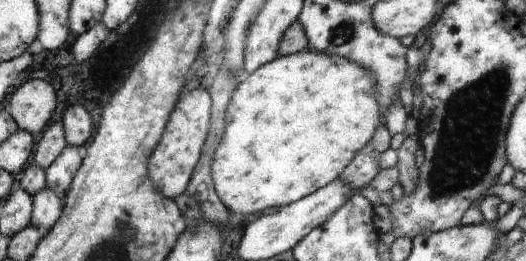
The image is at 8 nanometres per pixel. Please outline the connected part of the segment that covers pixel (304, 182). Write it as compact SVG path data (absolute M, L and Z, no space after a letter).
M306 48L302 52L278 56L271 60L270 63L260 67L258 71L244 75L233 90L230 104L228 104L225 112L225 131L212 159L211 177L213 178L215 191L223 202L223 206L238 215L259 215L266 208L274 208L274 206L278 206L278 208L286 207L297 200L303 199L305 196L311 195L314 191L318 191L319 188L326 187L327 184L334 182L340 178L351 160L374 138L375 132L381 125L380 122L382 122L380 107L383 108L383 105L379 101L379 89L377 88L375 74L363 66L338 55L312 52Z

